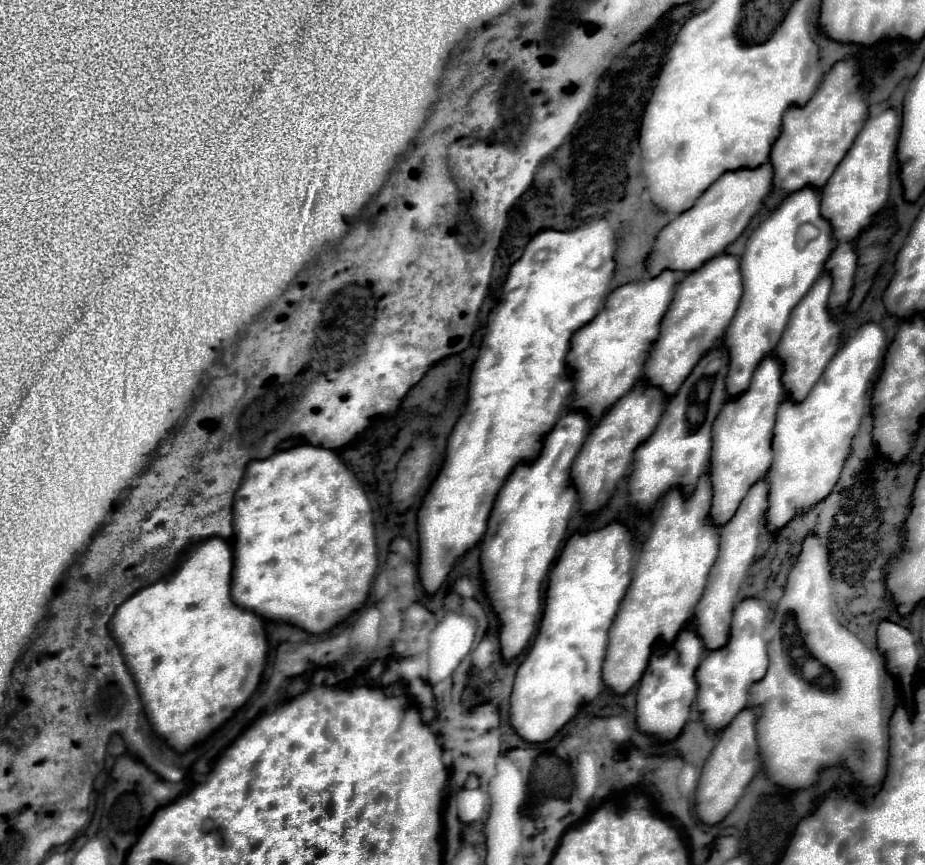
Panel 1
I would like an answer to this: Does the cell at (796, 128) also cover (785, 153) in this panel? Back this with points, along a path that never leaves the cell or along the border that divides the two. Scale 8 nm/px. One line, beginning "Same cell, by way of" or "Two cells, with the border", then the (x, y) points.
Same cell, by way of (782, 149)

